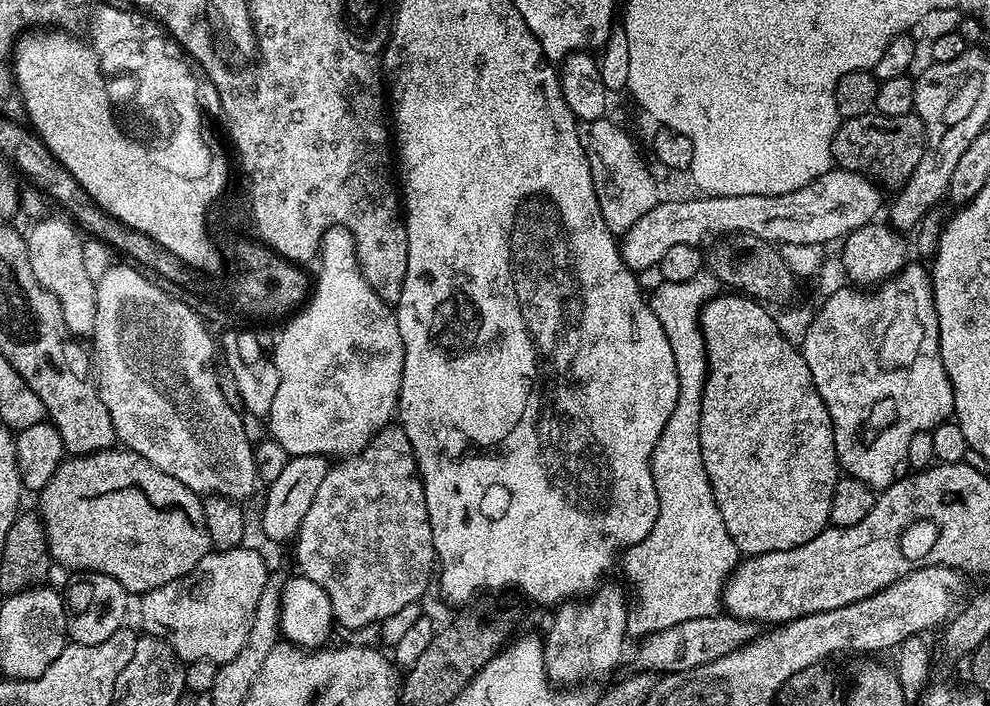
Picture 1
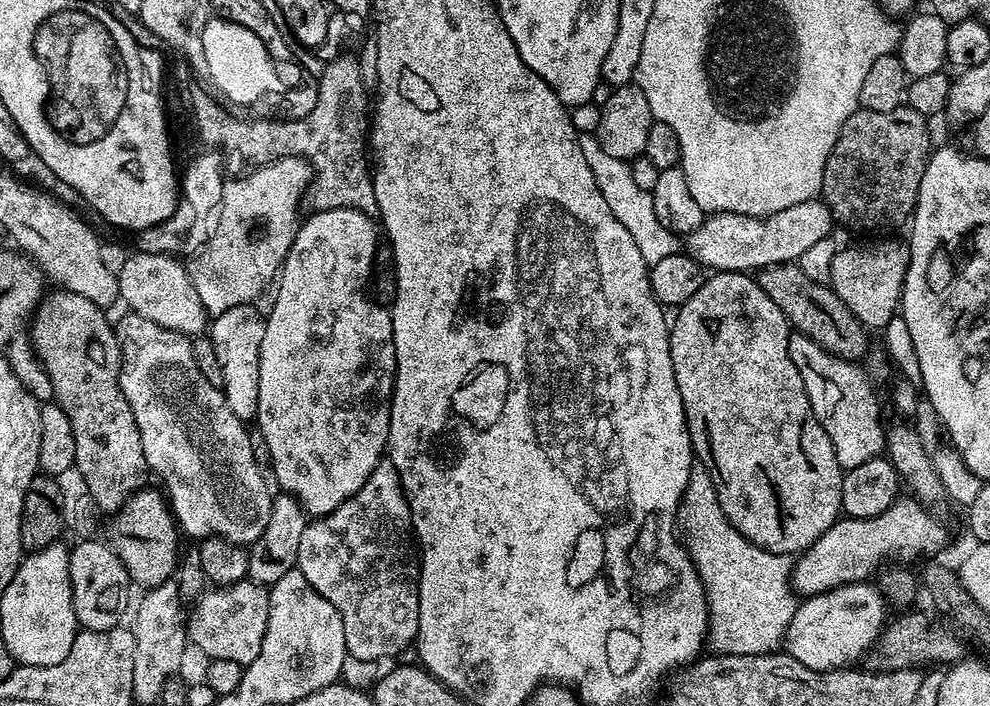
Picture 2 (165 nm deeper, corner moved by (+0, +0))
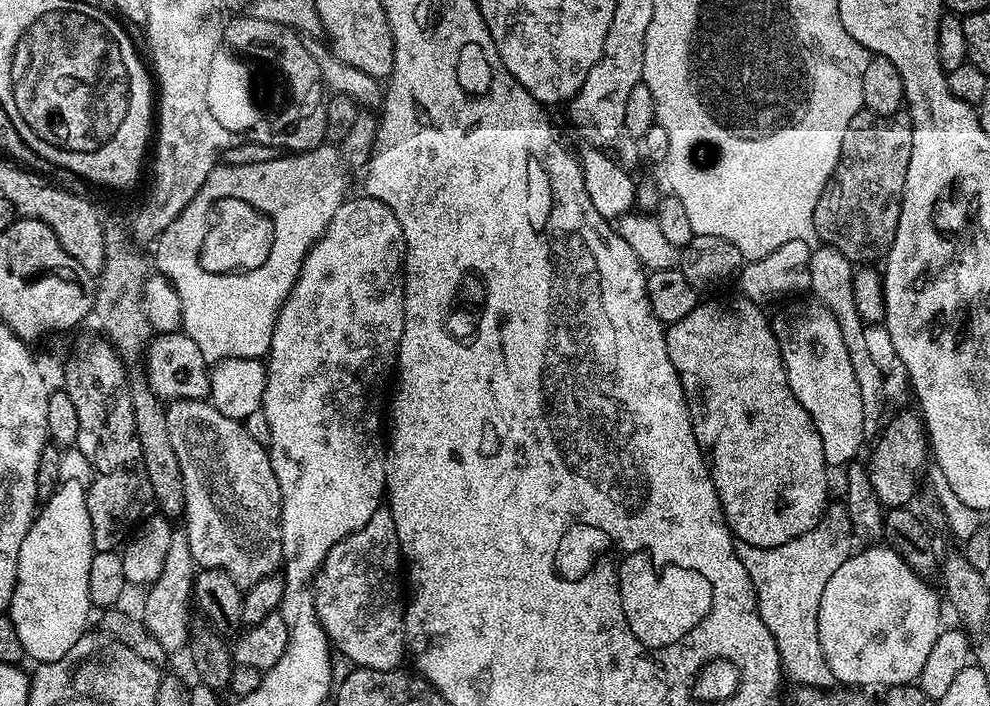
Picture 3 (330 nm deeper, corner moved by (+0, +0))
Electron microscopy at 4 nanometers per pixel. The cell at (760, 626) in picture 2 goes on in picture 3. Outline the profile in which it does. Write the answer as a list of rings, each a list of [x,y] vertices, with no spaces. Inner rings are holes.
[[[829,503],[826,509],[826,525],[811,528],[806,534],[802,534],[797,540],[786,542],[782,546],[773,548],[759,548],[749,544],[737,543],[736,553],[742,566],[746,566],[746,574],[750,576],[750,582],[754,582],[756,601],[762,622],[766,622],[766,630],[774,638],[780,655],[780,666],[785,677],[793,680],[793,685],[802,688],[823,688],[832,690],[838,682],[830,670],[830,662],[826,662],[826,654],[822,654],[822,646],[818,642],[818,606],[822,606],[822,590],[826,590],[826,582],[834,578],[834,570],[842,566],[854,551],[854,540],[850,518],[843,503]]]

